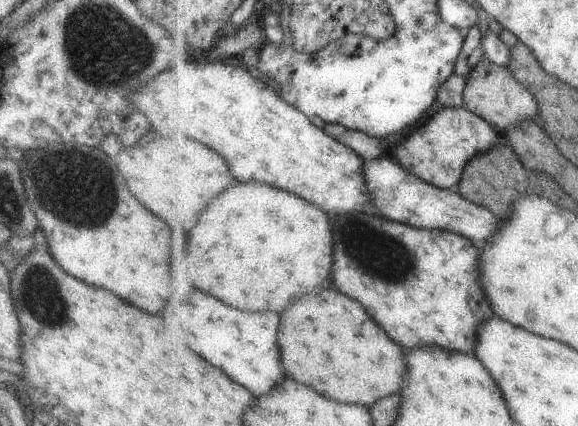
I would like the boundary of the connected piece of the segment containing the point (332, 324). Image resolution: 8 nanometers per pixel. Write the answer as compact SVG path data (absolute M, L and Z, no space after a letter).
M330 288L318 296L304 296L282 316L286 318L286 322L282 322L282 358L286 358L288 376L294 380L312 386L328 398L367 407L383 398L400 394L406 381L404 374L409 368L404 360L405 348L386 334L386 330L370 316L362 302L336 292L336 288Z

